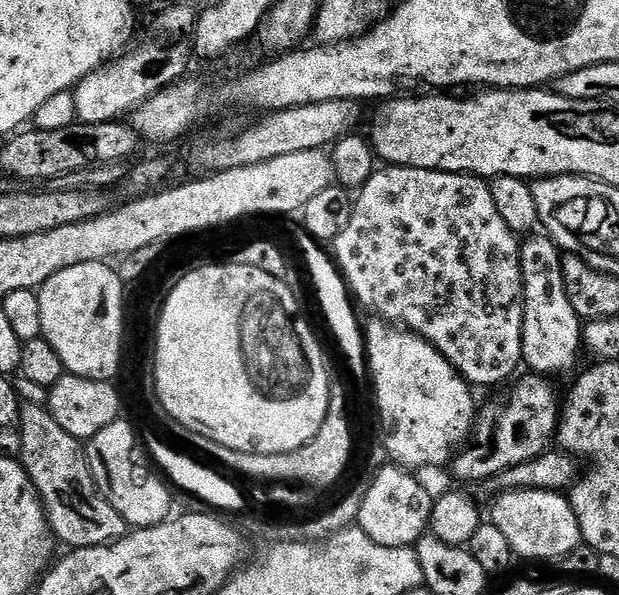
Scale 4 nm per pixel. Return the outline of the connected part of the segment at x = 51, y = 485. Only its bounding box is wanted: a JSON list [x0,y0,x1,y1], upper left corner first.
[17,400,127,550]

